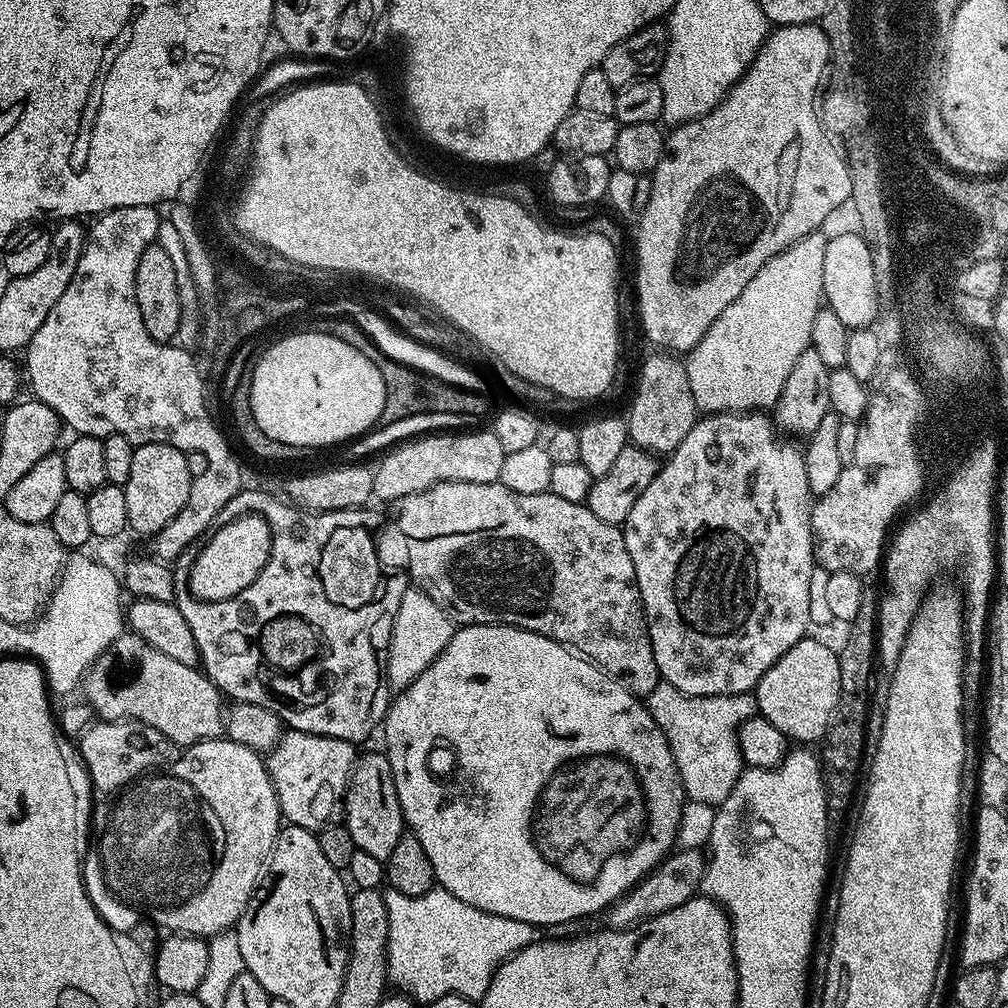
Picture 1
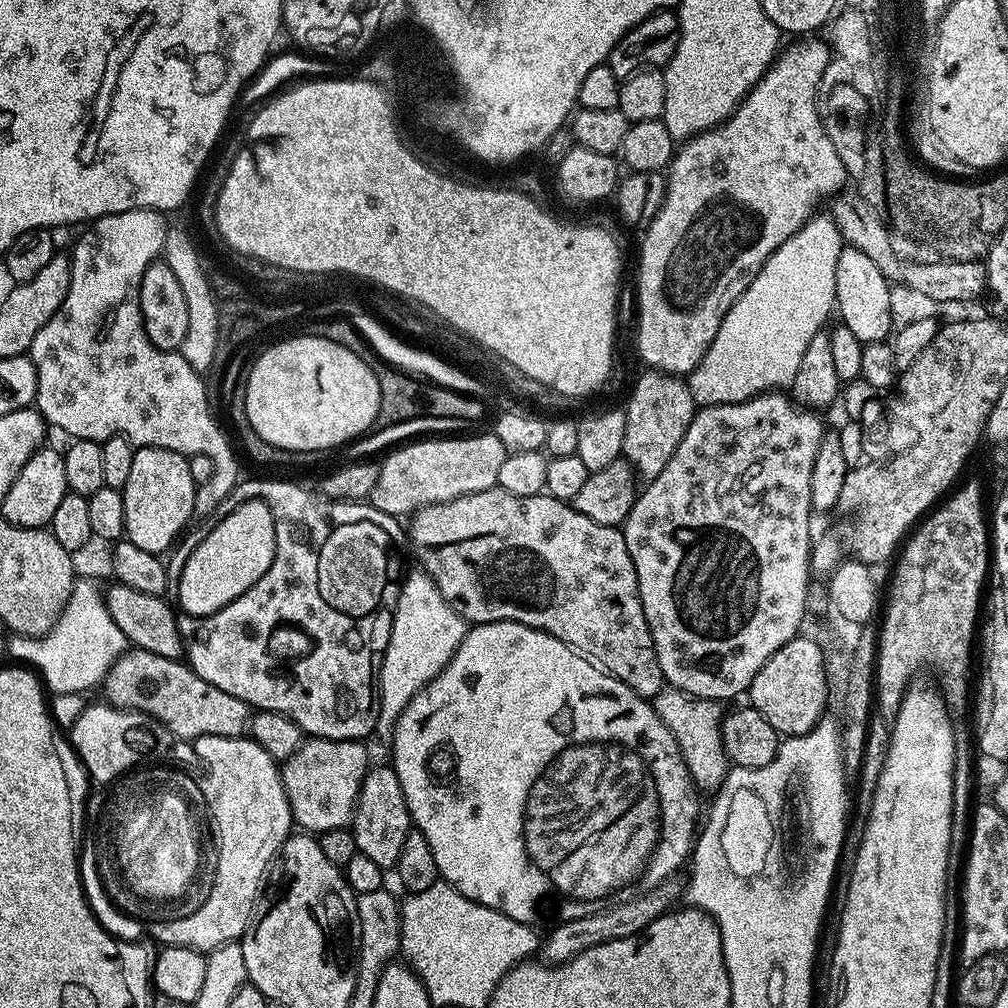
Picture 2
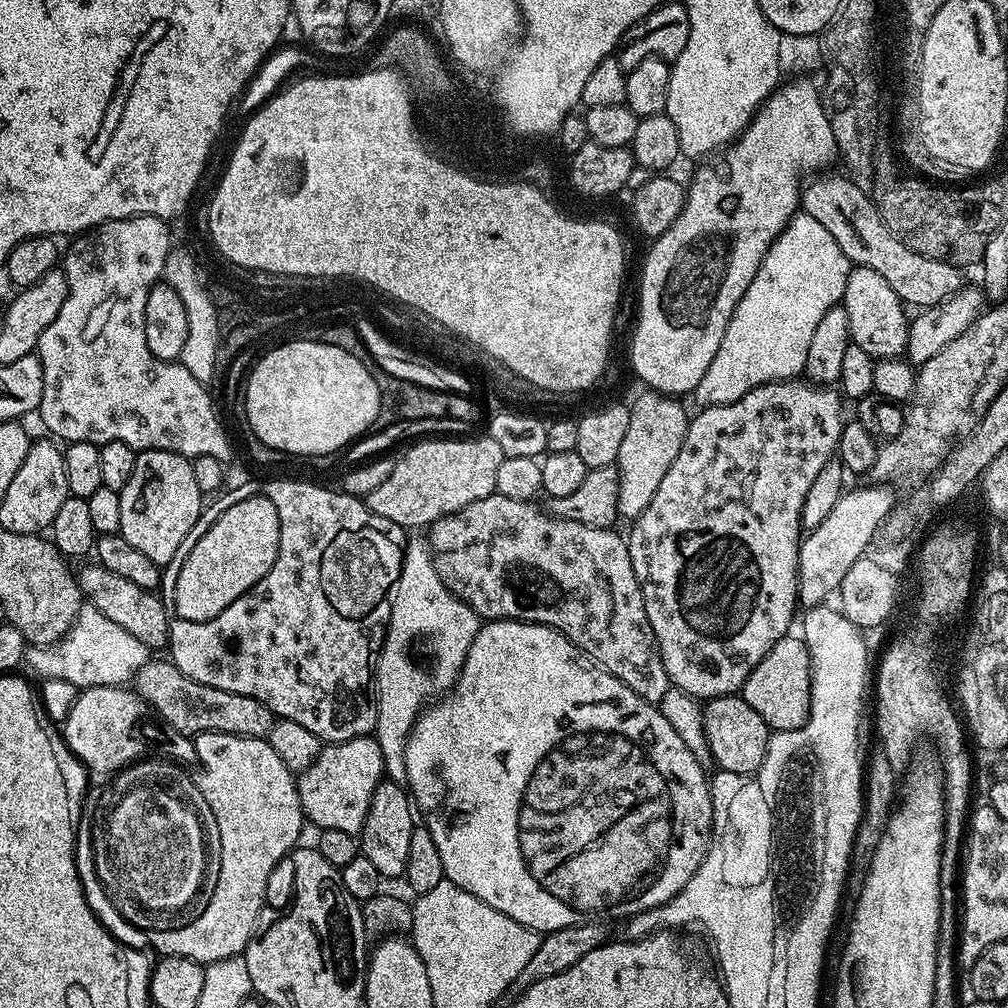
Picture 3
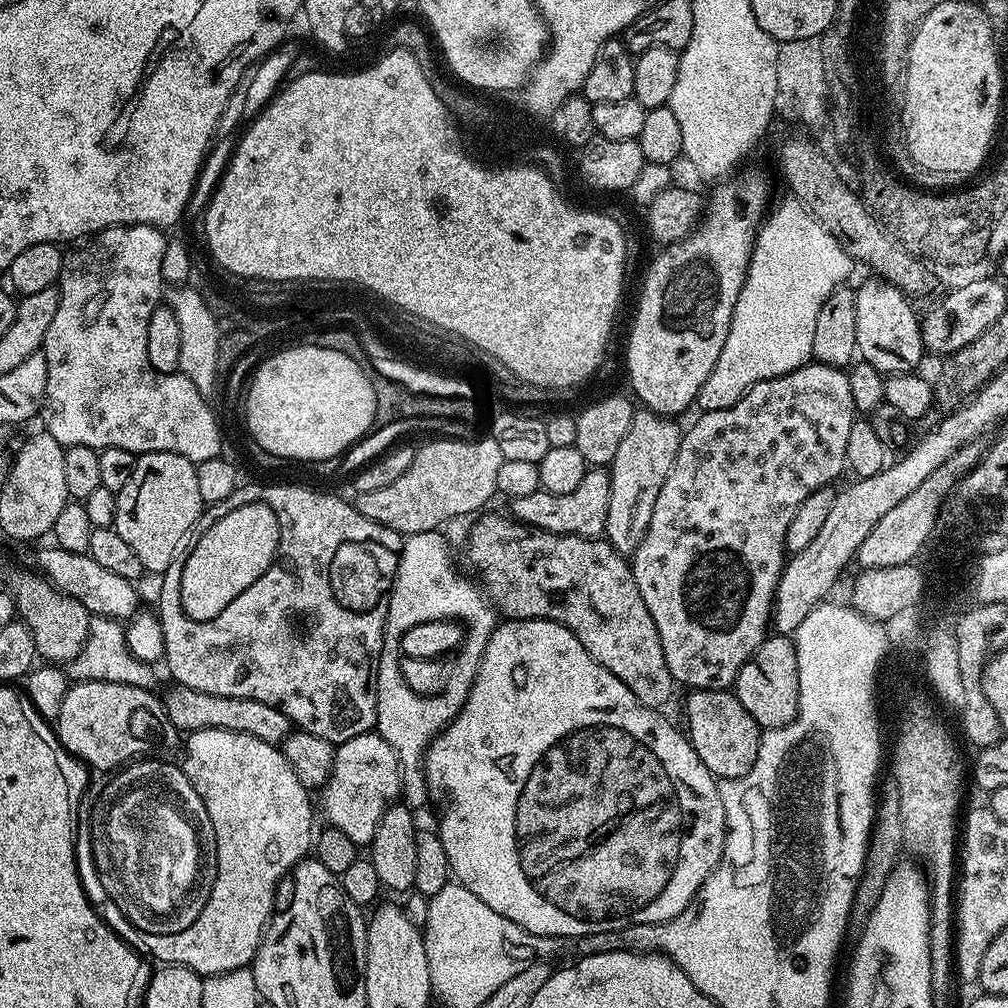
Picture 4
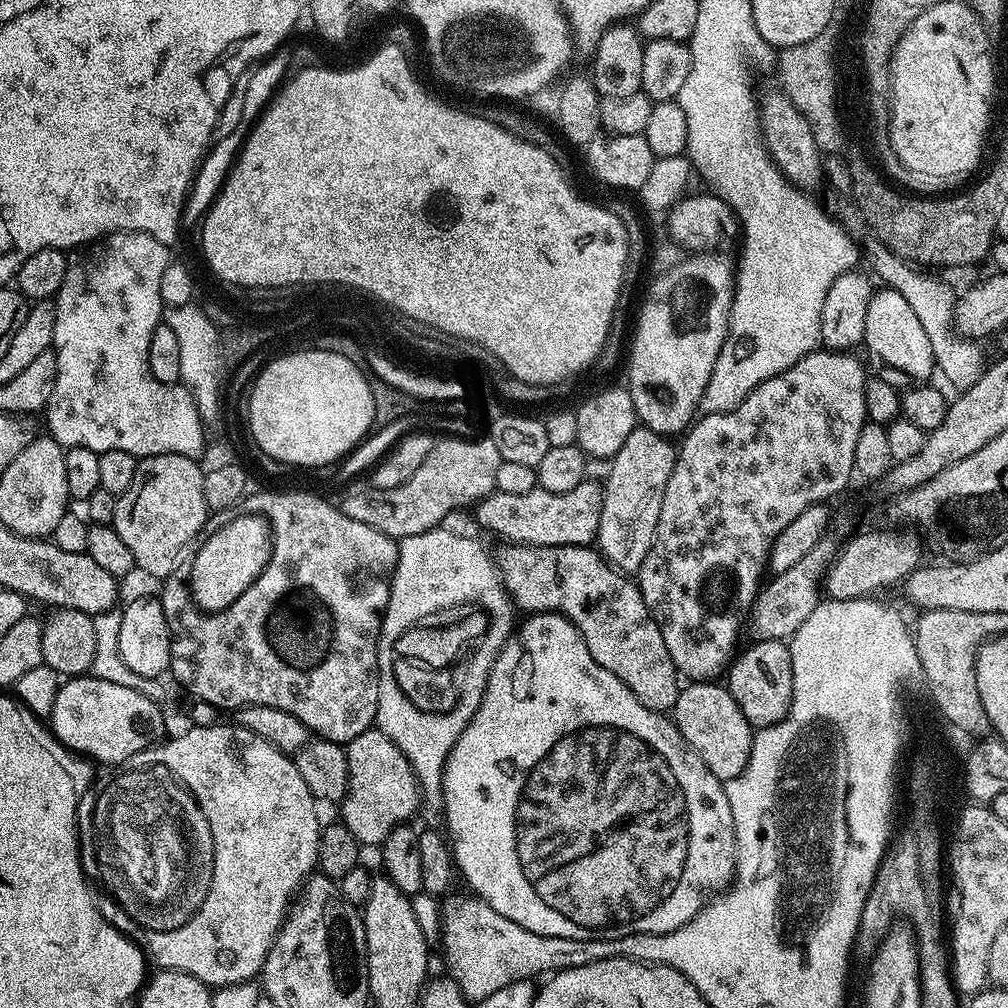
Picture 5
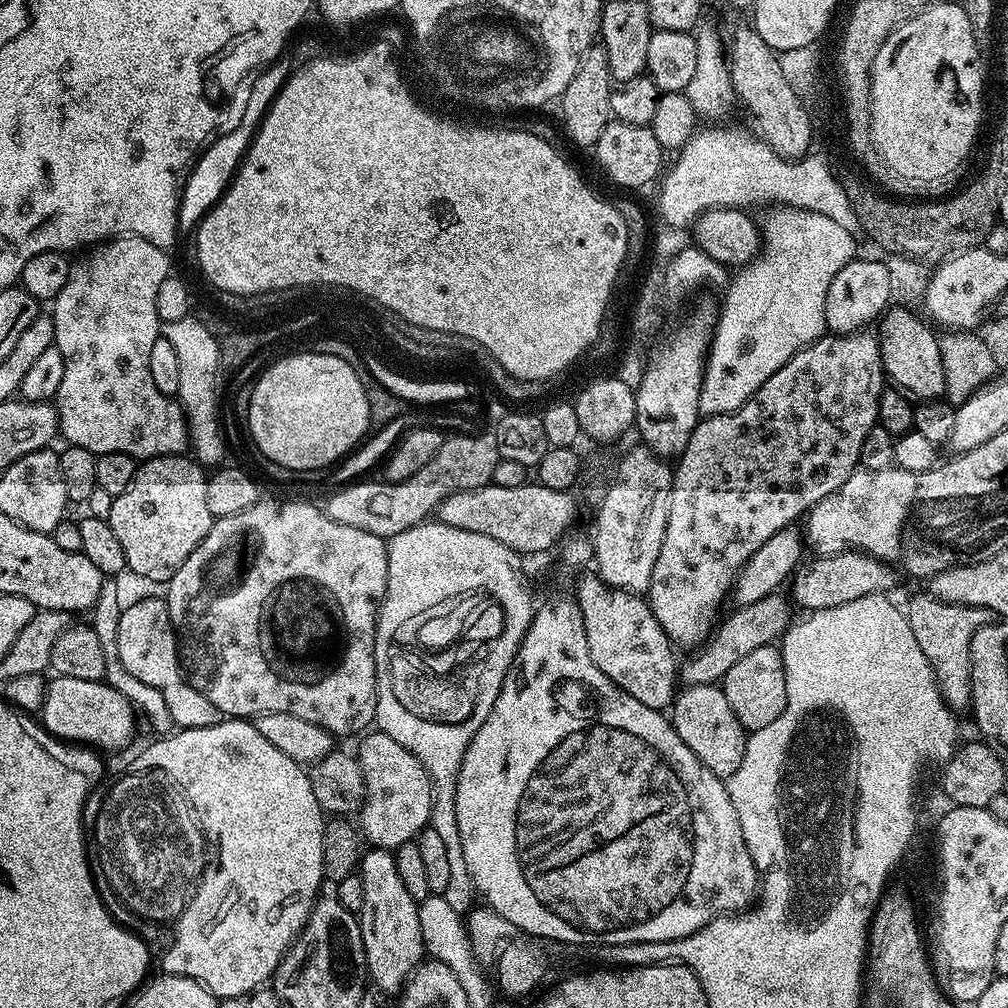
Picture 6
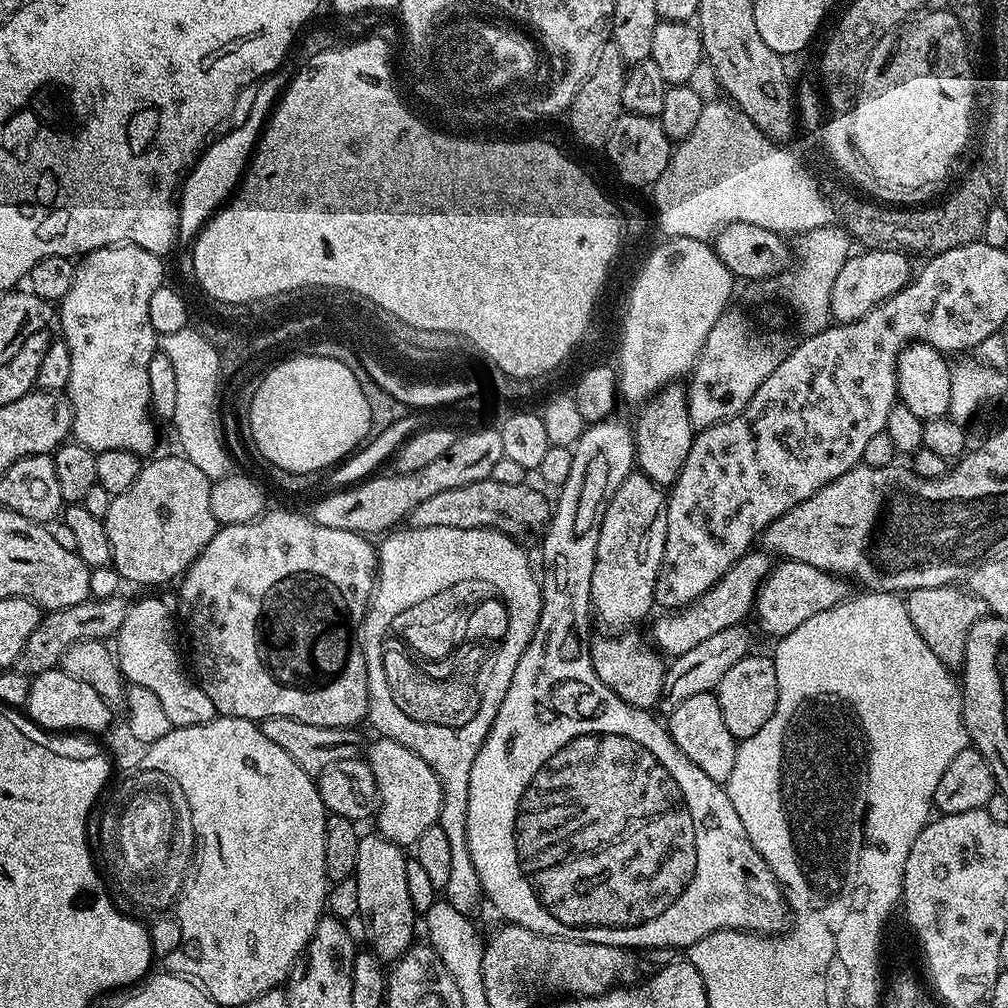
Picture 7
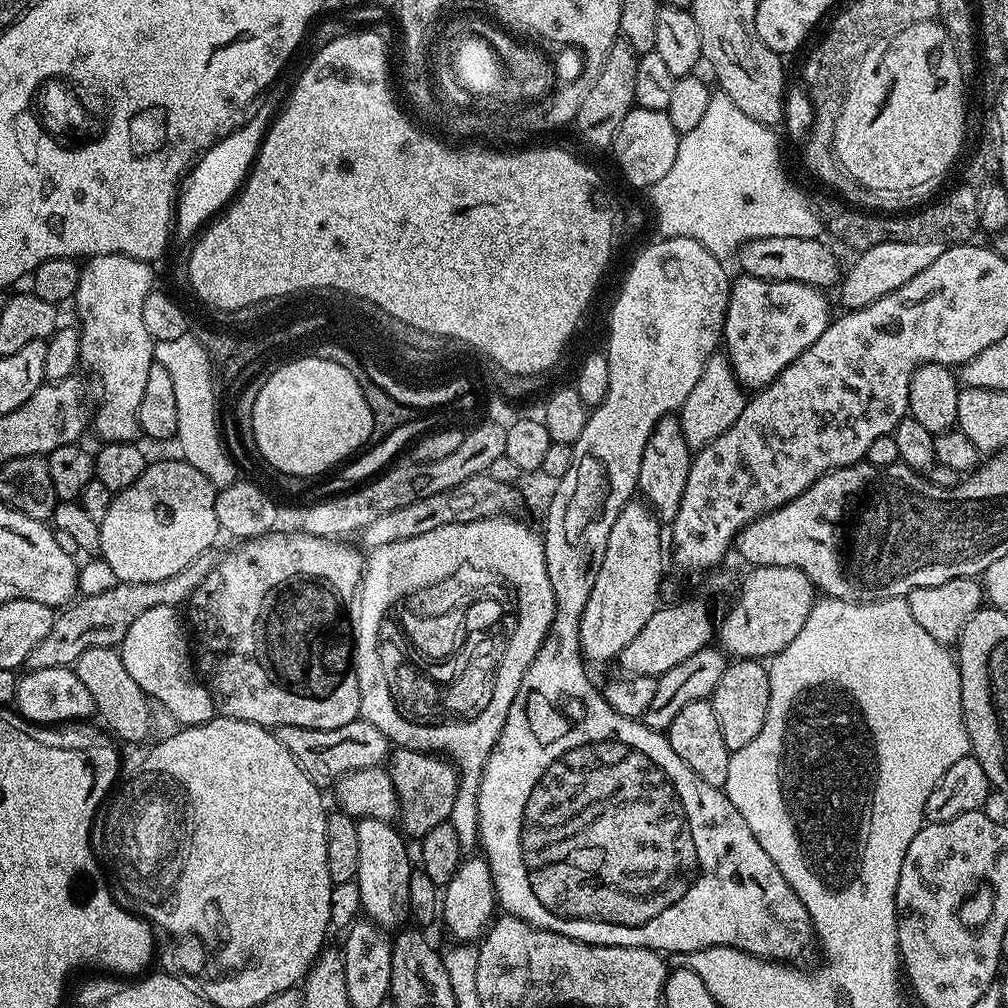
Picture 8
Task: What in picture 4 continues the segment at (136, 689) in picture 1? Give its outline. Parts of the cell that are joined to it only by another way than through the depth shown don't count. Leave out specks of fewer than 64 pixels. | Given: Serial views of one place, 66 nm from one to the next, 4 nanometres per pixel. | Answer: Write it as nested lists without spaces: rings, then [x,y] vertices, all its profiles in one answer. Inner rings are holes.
[[[176,684],[168,693],[163,693],[162,703],[172,725],[185,733],[197,732],[203,728],[221,728],[245,732],[254,738],[262,738],[262,742],[280,746],[294,731],[292,720],[286,714],[282,714],[282,710],[250,698],[222,698],[214,694],[202,694],[202,690],[190,690],[186,686]]]

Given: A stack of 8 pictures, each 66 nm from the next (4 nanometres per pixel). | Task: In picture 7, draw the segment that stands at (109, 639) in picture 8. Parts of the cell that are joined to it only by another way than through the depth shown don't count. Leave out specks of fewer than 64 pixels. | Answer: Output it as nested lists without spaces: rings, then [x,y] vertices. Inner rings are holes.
[[[117,594],[105,600],[89,598],[78,606],[57,608],[41,615],[38,626],[30,634],[26,644],[22,646],[22,652],[18,654],[14,665],[15,671],[21,672],[23,676],[29,678],[37,676],[57,667],[60,659],[66,654],[66,650],[70,646],[74,646],[74,642],[107,641],[109,638],[115,637],[117,630],[122,626],[122,618],[126,611],[126,601],[124,602],[122,597],[123,595]]]

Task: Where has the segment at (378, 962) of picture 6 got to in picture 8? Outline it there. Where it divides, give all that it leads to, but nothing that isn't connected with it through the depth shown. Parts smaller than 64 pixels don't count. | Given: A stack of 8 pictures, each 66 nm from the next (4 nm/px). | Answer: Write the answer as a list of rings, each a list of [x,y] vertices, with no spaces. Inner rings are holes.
[[[360,820],[358,823],[358,870],[355,882],[358,894],[362,894],[360,907],[367,919],[385,930],[392,930],[395,924],[403,925],[403,920],[409,919],[410,874],[414,870],[414,860],[408,857],[401,829],[392,827],[396,826],[386,820]]]

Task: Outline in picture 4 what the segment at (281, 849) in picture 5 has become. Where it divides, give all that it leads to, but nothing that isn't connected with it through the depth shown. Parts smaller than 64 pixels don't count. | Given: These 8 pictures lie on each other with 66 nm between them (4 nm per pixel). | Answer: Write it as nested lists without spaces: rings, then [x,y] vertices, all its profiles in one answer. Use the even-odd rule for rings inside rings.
[[[203,728],[197,732],[187,733],[188,741],[184,744],[184,761],[182,767],[186,778],[194,786],[194,790],[198,794],[198,798],[202,798],[202,802],[206,806],[206,814],[210,814],[210,826],[214,830],[214,838],[216,839],[216,881],[212,884],[210,890],[210,898],[206,902],[206,906],[202,910],[202,914],[198,914],[196,921],[182,933],[182,941],[184,940],[184,952],[171,952],[168,948],[160,948],[156,952],[156,956],[160,959],[159,963],[164,966],[179,966],[181,968],[189,968],[199,974],[201,978],[206,976],[217,976],[218,974],[226,974],[233,972],[239,968],[247,968],[251,965],[252,959],[256,957],[256,952],[265,939],[264,927],[268,924],[268,919],[272,916],[272,907],[276,904],[276,887],[280,884],[280,879],[284,875],[291,873],[301,860],[309,855],[310,849],[314,844],[314,828],[312,832],[312,804],[314,808],[314,800],[310,797],[309,789],[304,787],[304,783],[298,778],[298,774],[294,774],[294,770],[290,766],[290,762],[284,757],[283,751],[275,744],[267,744],[262,742],[262,738],[254,738],[245,732],[235,732],[234,730],[222,730],[221,728]]]

